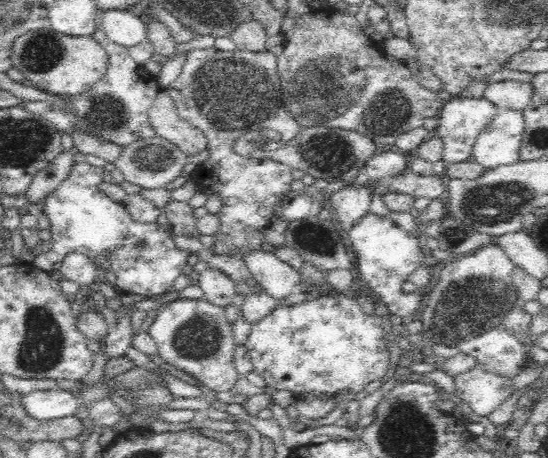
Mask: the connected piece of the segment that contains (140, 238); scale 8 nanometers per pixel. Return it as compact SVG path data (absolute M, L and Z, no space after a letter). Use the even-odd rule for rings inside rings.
M74 162L67 178L51 194L42 200L40 213L50 220L50 248L42 254L31 258L36 268L49 273L56 264L62 264L68 253L86 255L92 259L96 268L105 272L114 272L120 292L134 292L146 297L166 294L176 278L180 276L188 264L188 253L176 247L171 225L146 224L134 220L127 212L124 204L116 202L100 190L104 167ZM140 242L146 244L140 247ZM113 252L111 261L106 261L102 254Z

